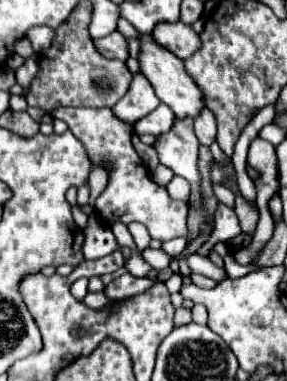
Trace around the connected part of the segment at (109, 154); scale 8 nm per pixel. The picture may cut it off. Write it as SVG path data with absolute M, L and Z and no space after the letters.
M63 107L55 109L51 113L55 119L61 119L69 125L71 133L85 145L89 157L93 163L99 165L111 165L109 173L109 185L107 189L95 199L95 211L103 221L121 221L131 223L139 221L143 223L153 239L169 241L173 237L183 237L187 243L195 243L197 237L191 237L189 225L187 225L187 203L185 201L173 201L165 187L159 187L151 175L149 169L143 165L141 157L137 155L133 143L131 143L131 125L123 123L113 115L111 109L89 109L89 107Z

